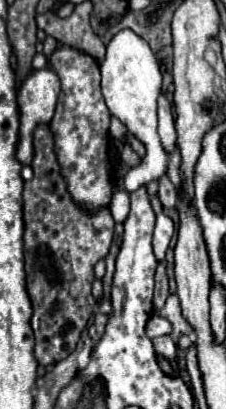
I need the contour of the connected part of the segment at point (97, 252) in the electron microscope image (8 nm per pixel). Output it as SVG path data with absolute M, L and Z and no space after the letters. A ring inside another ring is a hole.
M39 125L33 133L33 179L25 183L23 189L23 221L25 221L25 273L27 273L27 293L33 303L33 331L35 331L35 357L39 365L53 365L75 351L75 345L87 327L93 313L95 299L91 295L93 267L99 259L107 257L113 239L113 217L109 209L99 209L97 213L85 213L79 209L65 189L65 181L57 169L57 157L53 153L53 135L47 125Z

